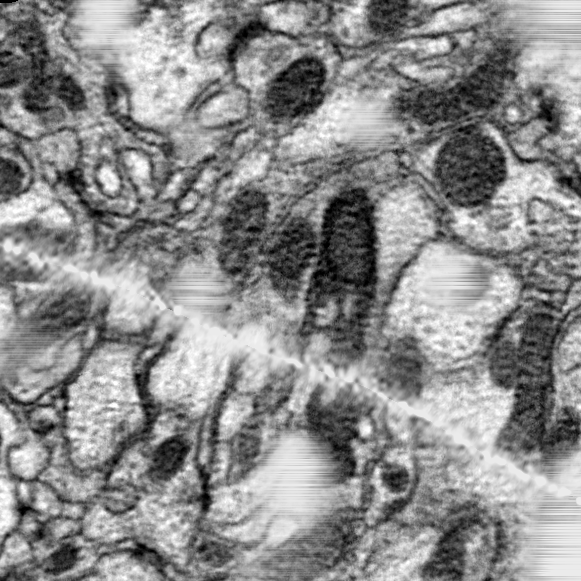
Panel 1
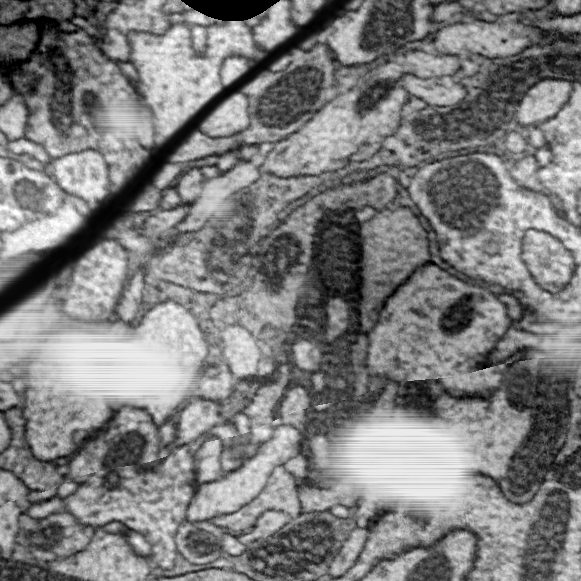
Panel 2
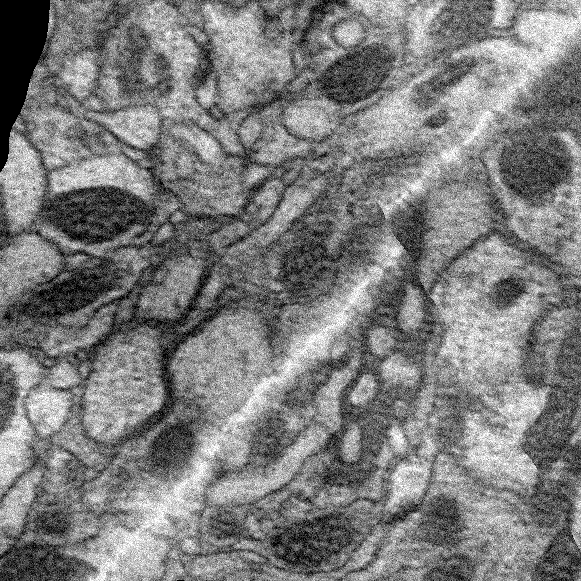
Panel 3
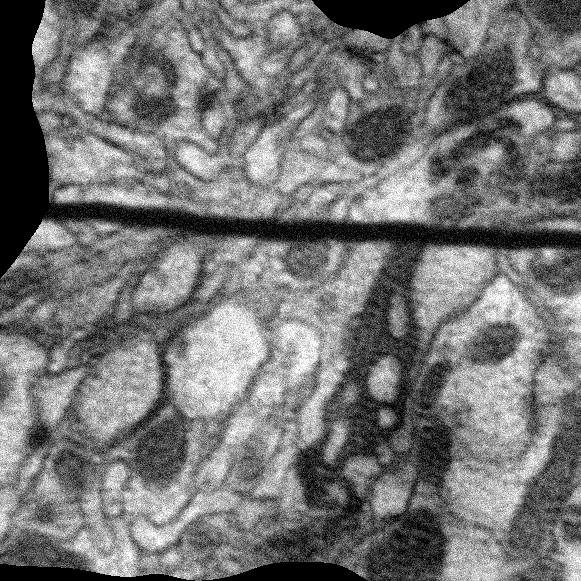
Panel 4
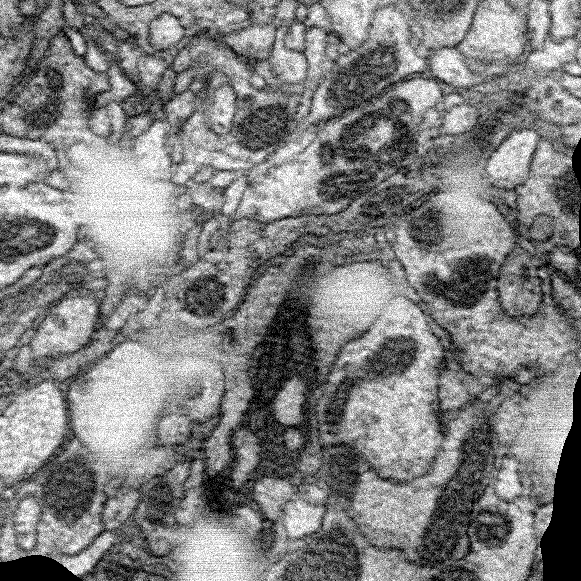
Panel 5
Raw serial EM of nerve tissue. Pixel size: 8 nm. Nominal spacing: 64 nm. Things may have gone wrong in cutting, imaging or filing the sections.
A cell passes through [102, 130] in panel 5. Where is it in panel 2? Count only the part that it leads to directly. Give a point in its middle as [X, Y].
[144, 130]

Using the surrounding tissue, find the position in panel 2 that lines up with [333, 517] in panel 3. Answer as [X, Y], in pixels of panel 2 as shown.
[308, 526]

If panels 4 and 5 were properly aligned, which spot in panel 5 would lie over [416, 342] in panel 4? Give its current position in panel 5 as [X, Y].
[319, 363]

